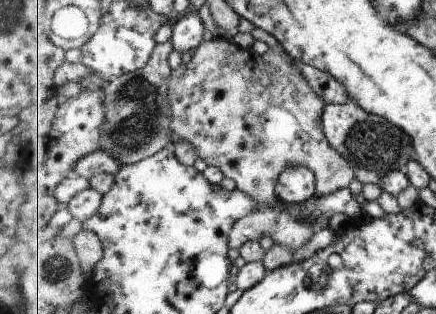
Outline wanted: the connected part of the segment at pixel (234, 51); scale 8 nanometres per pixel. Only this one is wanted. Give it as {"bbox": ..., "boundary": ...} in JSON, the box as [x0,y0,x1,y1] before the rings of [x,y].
{"bbox":[166,34,356,250],"boundary":[[[272,34],[263,37],[267,43],[269,43],[269,51],[265,54],[257,54],[253,51],[252,47],[248,49],[241,49],[239,45],[235,45],[227,38],[214,38],[211,41],[204,42],[197,50],[188,63],[183,63],[178,69],[172,71],[172,75],[169,81],[168,93],[166,97],[170,106],[170,113],[172,115],[172,125],[170,137],[171,143],[175,145],[176,142],[188,142],[191,143],[199,158],[205,161],[208,166],[217,167],[224,175],[225,178],[230,178],[235,182],[236,189],[247,193],[256,204],[254,211],[245,218],[242,218],[238,223],[235,223],[234,230],[230,234],[230,249],[241,250],[248,242],[260,241],[261,237],[269,236],[273,240],[274,244],[278,244],[291,250],[301,249],[305,247],[311,239],[313,239],[313,225],[315,225],[315,218],[306,218],[305,216],[294,216],[287,207],[287,203],[278,199],[276,195],[276,186],[279,177],[288,169],[298,166],[304,166],[306,169],[311,169],[316,176],[316,197],[323,198],[324,196],[332,195],[341,189],[346,189],[353,183],[353,179],[356,178],[353,165],[341,156],[331,145],[329,139],[326,137],[325,131],[323,131],[323,115],[326,111],[326,106],[329,104],[317,95],[316,91],[312,89],[312,86],[306,81],[306,77],[300,71],[300,68],[296,65],[296,61],[286,51],[284,44],[277,40]]]}

